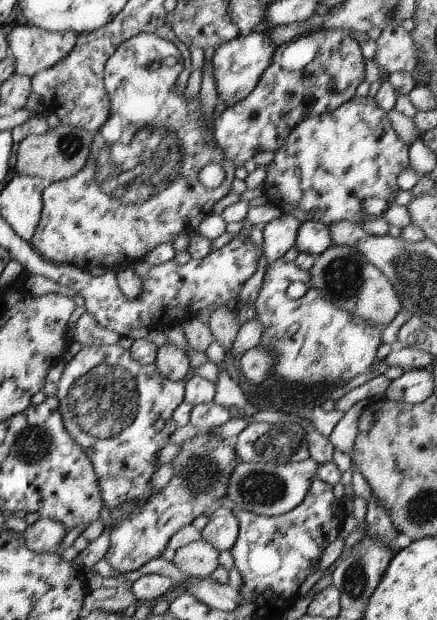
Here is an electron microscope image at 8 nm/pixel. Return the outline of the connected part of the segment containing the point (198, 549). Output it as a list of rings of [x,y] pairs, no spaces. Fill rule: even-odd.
[[[201,539],[192,541],[179,547],[174,553],[171,562],[180,573],[187,577],[208,577],[218,565],[218,553],[210,543]]]

